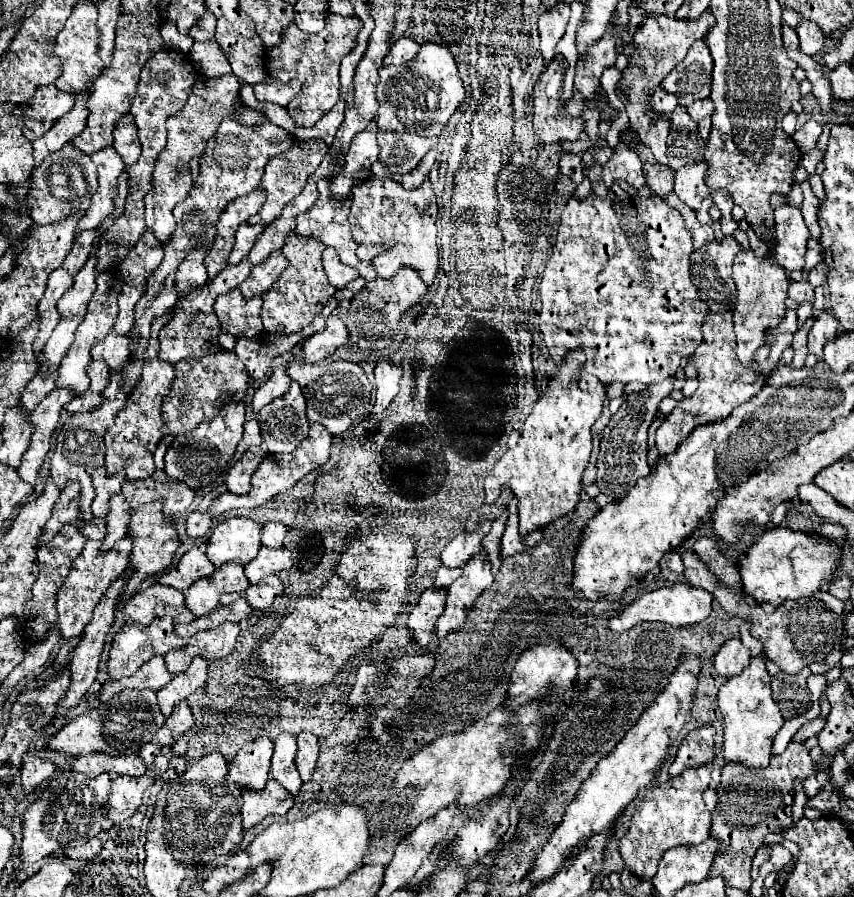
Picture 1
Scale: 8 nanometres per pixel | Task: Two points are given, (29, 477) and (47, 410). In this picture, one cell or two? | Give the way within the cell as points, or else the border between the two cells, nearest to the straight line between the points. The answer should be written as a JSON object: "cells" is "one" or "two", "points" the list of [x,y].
{"cells":"one","points":[[43,448]]}

